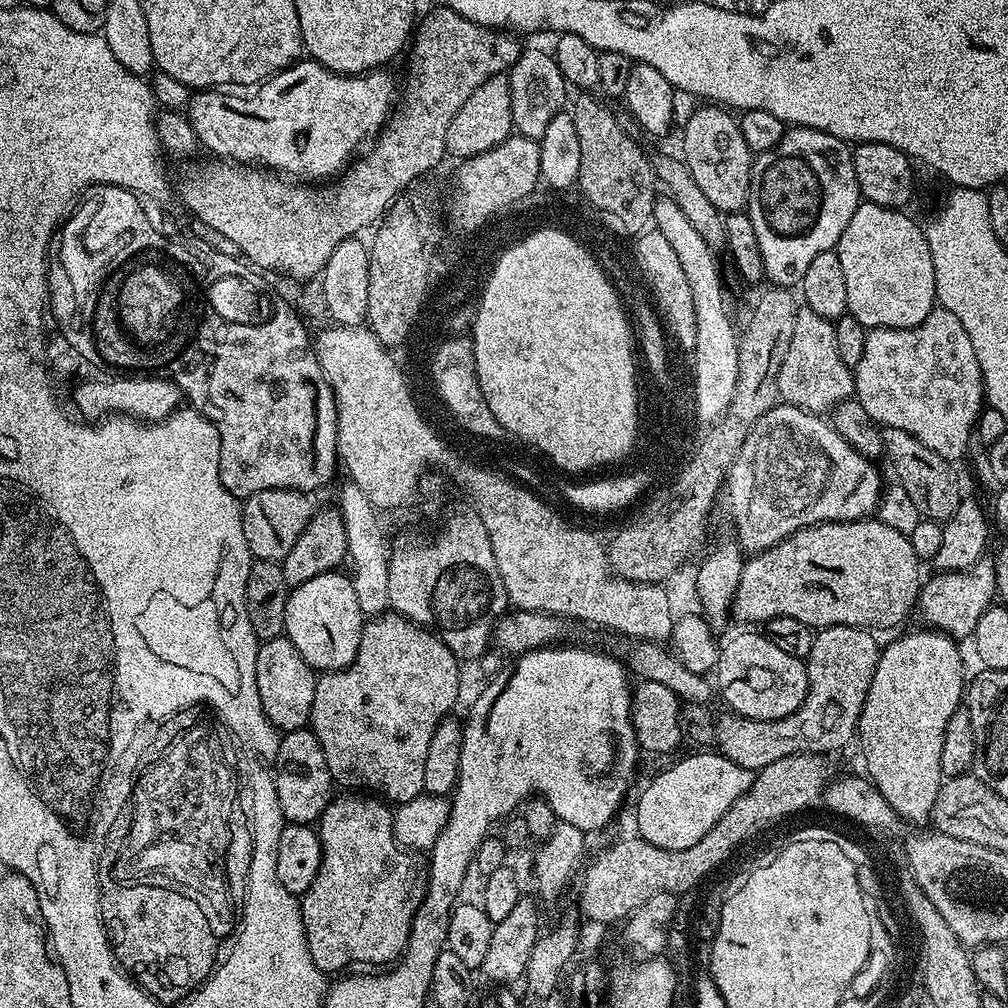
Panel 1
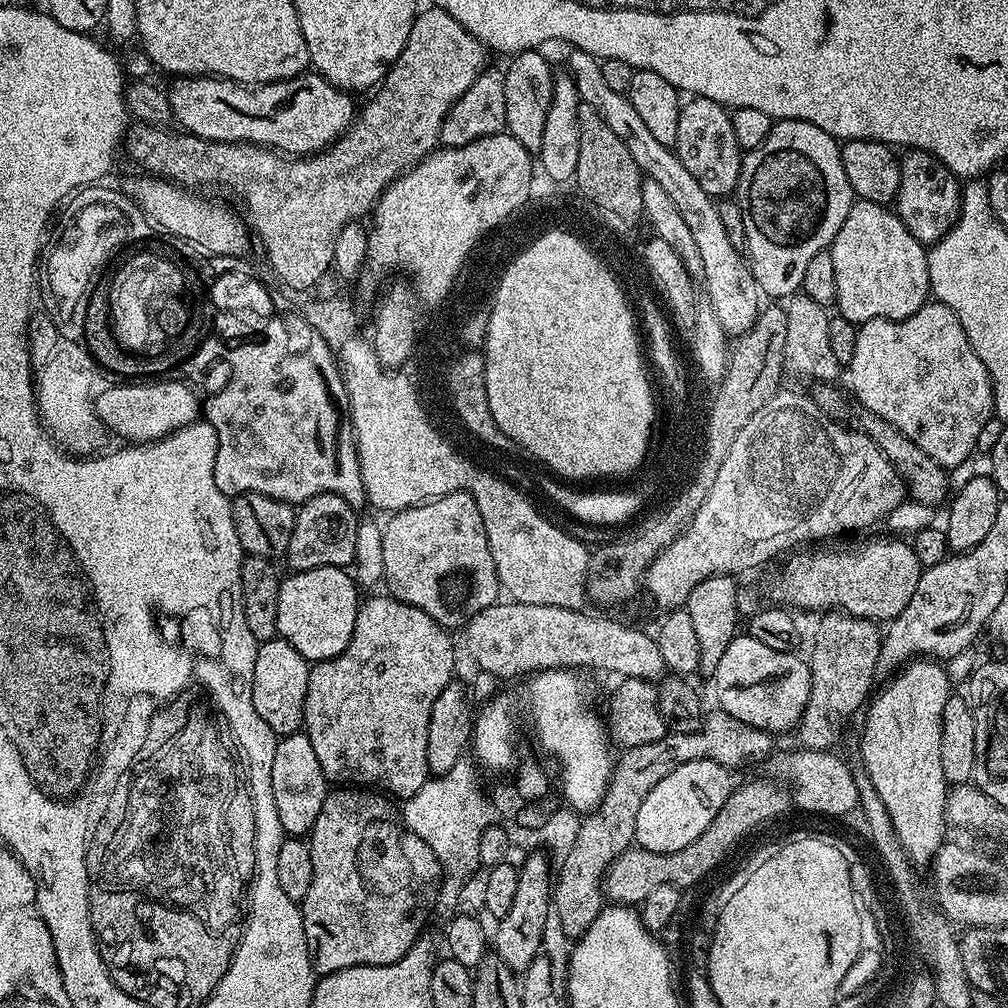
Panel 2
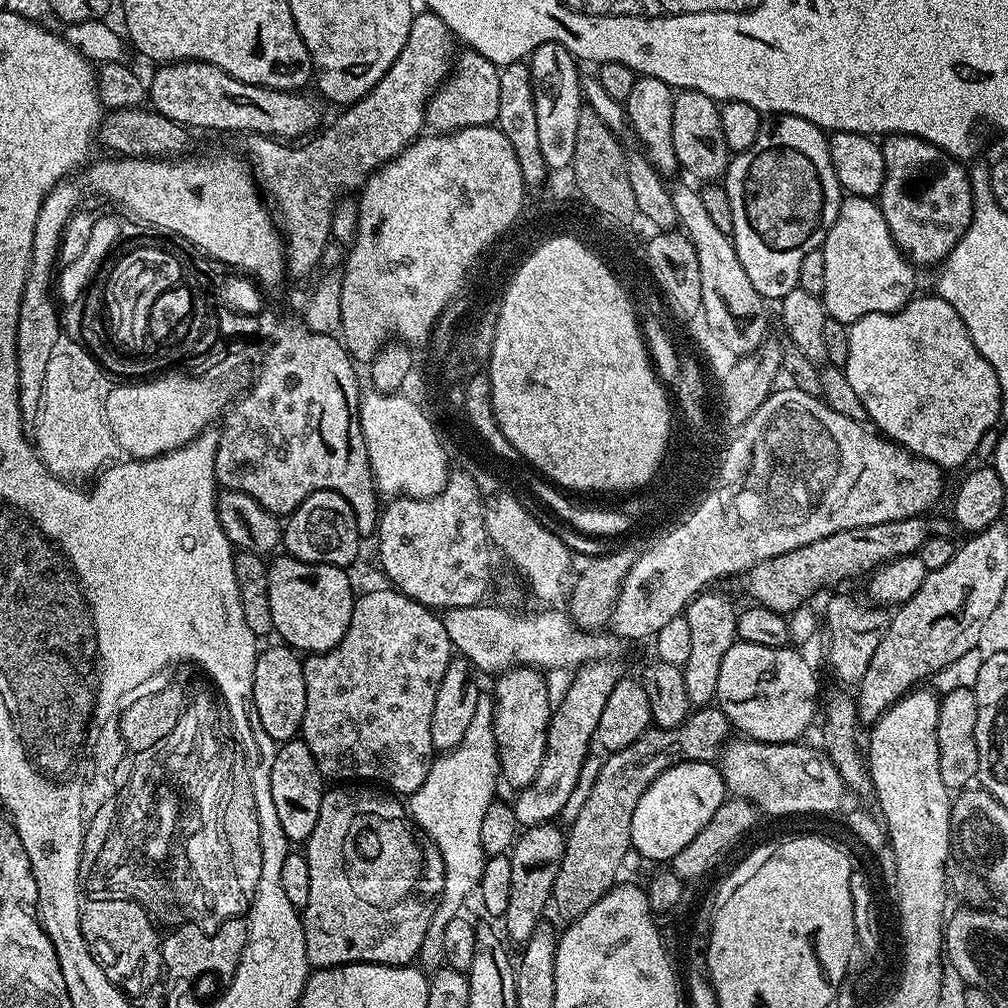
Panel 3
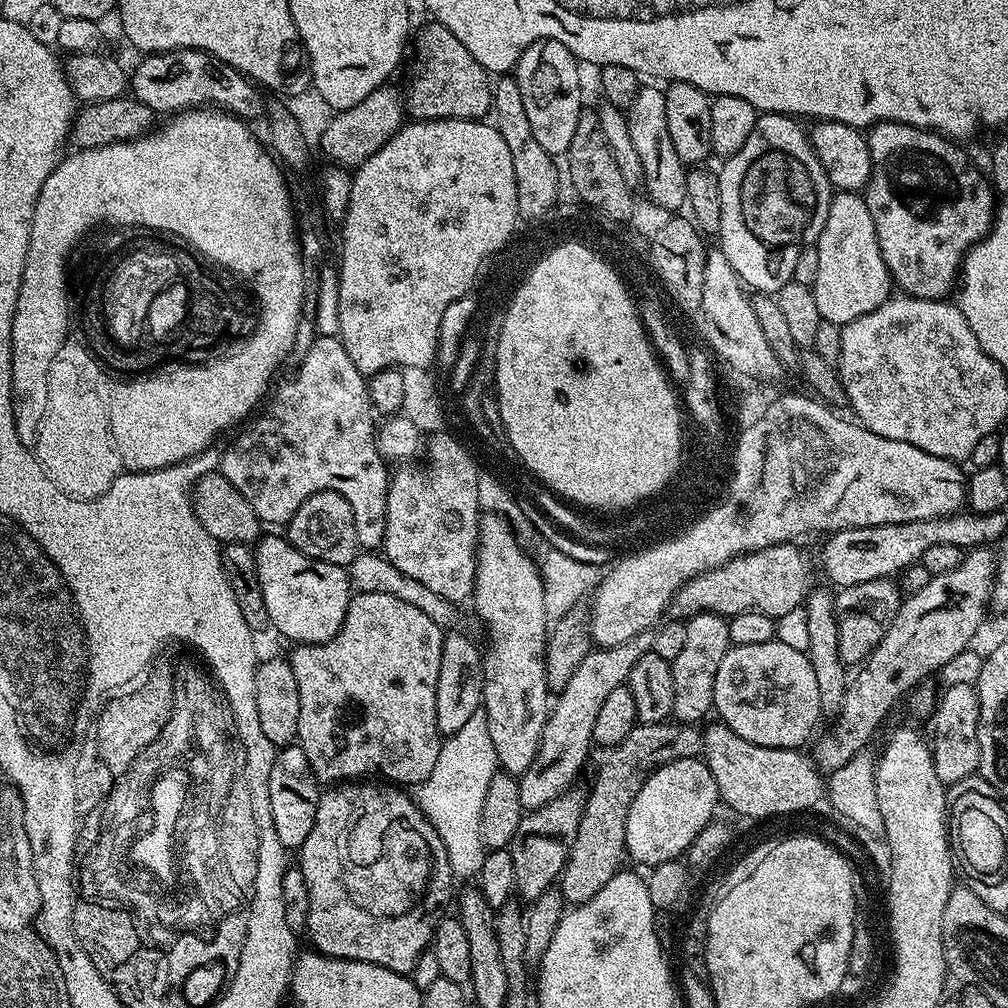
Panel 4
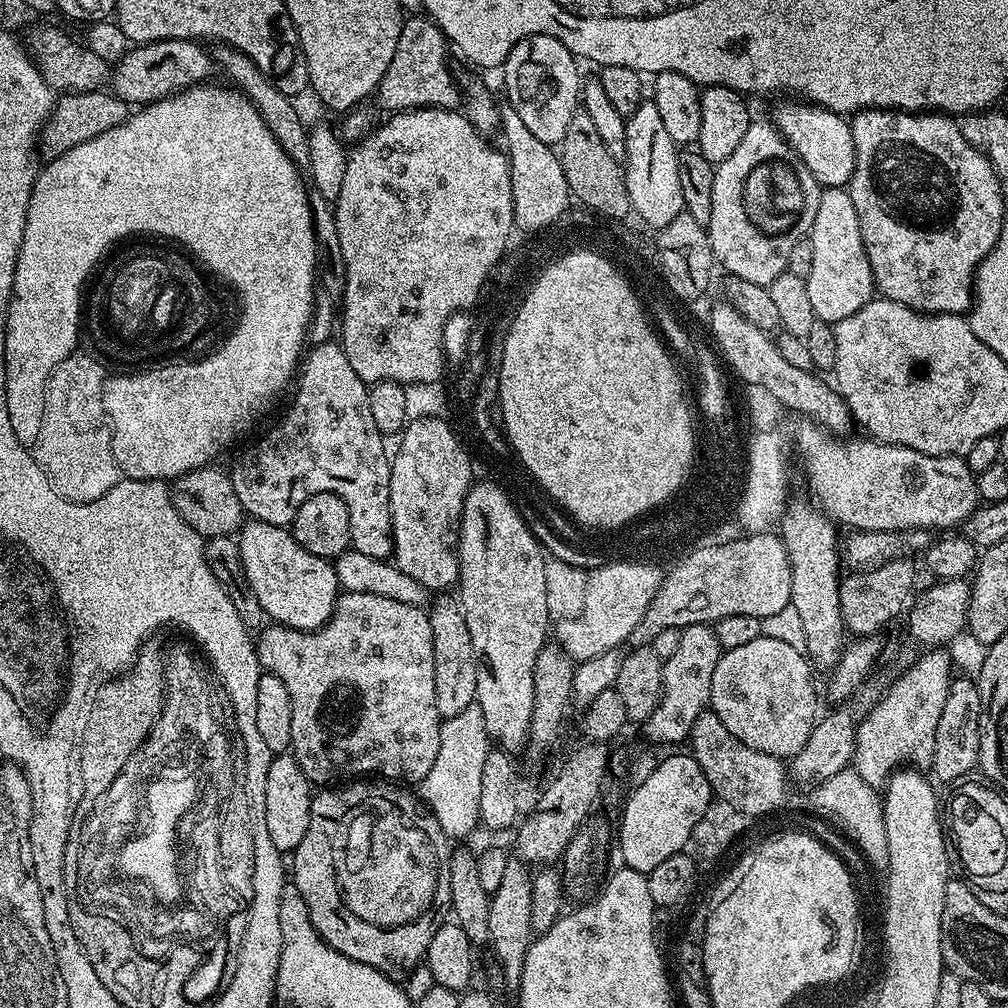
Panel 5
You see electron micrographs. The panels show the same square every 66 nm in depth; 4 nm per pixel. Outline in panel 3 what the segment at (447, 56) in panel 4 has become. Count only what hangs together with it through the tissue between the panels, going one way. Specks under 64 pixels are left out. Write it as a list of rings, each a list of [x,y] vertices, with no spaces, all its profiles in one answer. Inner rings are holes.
[[[471,50],[457,55],[454,67],[443,84],[437,88],[436,93],[428,99],[424,108],[424,119],[427,127],[436,134],[457,132],[463,128],[474,126],[495,125],[498,118],[498,101],[502,99],[502,90],[498,87],[500,68],[482,54]]]

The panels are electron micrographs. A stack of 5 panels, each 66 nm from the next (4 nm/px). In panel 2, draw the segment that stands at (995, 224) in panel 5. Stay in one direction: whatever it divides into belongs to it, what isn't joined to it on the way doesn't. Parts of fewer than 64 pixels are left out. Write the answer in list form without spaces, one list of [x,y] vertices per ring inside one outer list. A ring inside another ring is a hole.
[[[915,150],[907,153],[908,157],[900,160],[900,189],[894,201],[894,211],[900,217],[901,222],[918,238],[918,242],[925,246],[931,246],[940,240],[954,226],[954,222],[960,219],[960,190],[961,181],[952,173],[945,164],[935,160],[930,154]]]

